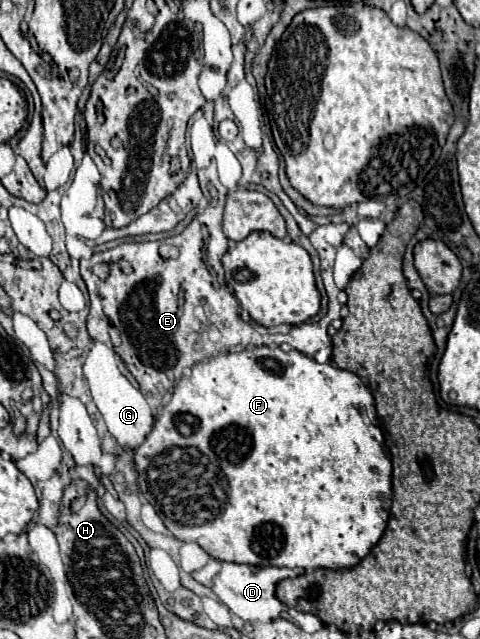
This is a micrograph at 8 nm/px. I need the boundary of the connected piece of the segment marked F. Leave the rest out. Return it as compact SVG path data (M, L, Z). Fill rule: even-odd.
M259 346L241 352L227 352L209 362L195 364L173 390L171 400L161 408L151 434L135 450L137 482L149 504L163 518L167 530L181 542L199 544L211 558L221 562L241 562L255 566L287 568L353 568L381 538L391 514L391 458L385 452L381 422L375 412L375 400L361 378L349 370L331 364L319 364L303 352L283 352L279 346Z

